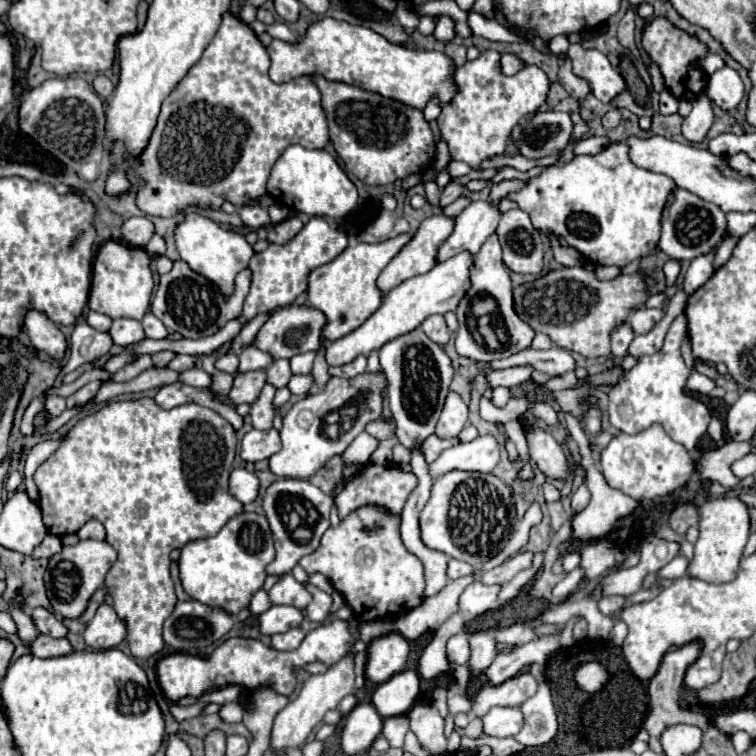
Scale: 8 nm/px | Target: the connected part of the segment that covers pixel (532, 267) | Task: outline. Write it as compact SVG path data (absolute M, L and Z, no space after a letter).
M522 209L506 211L500 219L496 235L502 245L502 259L510 271L524 275L540 275L544 261L542 235L530 223Z

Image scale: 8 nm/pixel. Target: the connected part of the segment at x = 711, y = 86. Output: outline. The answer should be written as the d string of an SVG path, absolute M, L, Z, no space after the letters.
M724 65L706 79L704 93L724 111L728 111L728 109L736 109L736 105L740 103L744 95L744 83L732 67Z

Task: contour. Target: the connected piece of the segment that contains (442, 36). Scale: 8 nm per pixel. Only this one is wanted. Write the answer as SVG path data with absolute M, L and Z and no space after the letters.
M448 15L440 17L440 21L438 21L438 25L436 25L436 31L434 31L434 39L440 41L440 43L448 43L448 41L452 41L454 37L456 37L454 21L452 21Z

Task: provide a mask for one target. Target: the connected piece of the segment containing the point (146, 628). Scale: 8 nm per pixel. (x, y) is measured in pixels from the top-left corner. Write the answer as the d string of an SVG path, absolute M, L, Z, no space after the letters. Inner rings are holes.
M142 397L138 401L122 401L122 403L108 403L106 407L102 407L100 411L92 413L92 415L86 415L82 417L68 433L66 437L62 439L60 447L36 469L34 473L34 481L40 489L40 509L42 509L42 515L44 515L44 525L48 527L48 531L52 535L68 535L68 533L76 533L86 521L90 519L98 519L104 529L106 529L106 541L118 551L118 559L116 563L112 565L112 569L108 571L106 575L106 589L108 593L112 595L114 599L114 609L116 613L128 623L128 645L130 645L130 651L136 659L148 659L160 651L166 649L164 645L164 639L162 639L162 623L166 621L168 613L172 613L172 609L176 607L176 593L174 593L174 581L170 577L170 553L172 549L182 549L188 541L196 541L196 539L204 539L204 537L214 537L232 517L240 515L242 513L242 503L236 501L230 493L228 493L228 475L232 471L232 461L234 461L234 455L236 455L236 431L232 429L232 425L222 419L216 411L208 409L208 407L202 407L198 403L186 403L186 405L178 405L170 411L158 407L154 403L154 399L148 399L148 397ZM136 509L144 509L144 517L136 517L134 511Z

